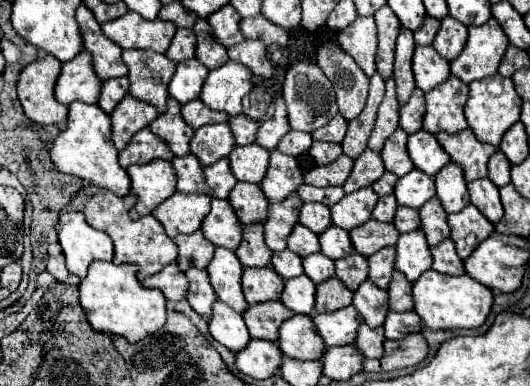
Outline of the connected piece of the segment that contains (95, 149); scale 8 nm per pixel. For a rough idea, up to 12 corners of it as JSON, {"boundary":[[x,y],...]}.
{"boundary":[[70,104],[50,154],[58,170],[118,196],[130,176],[118,164],[110,116]]}

